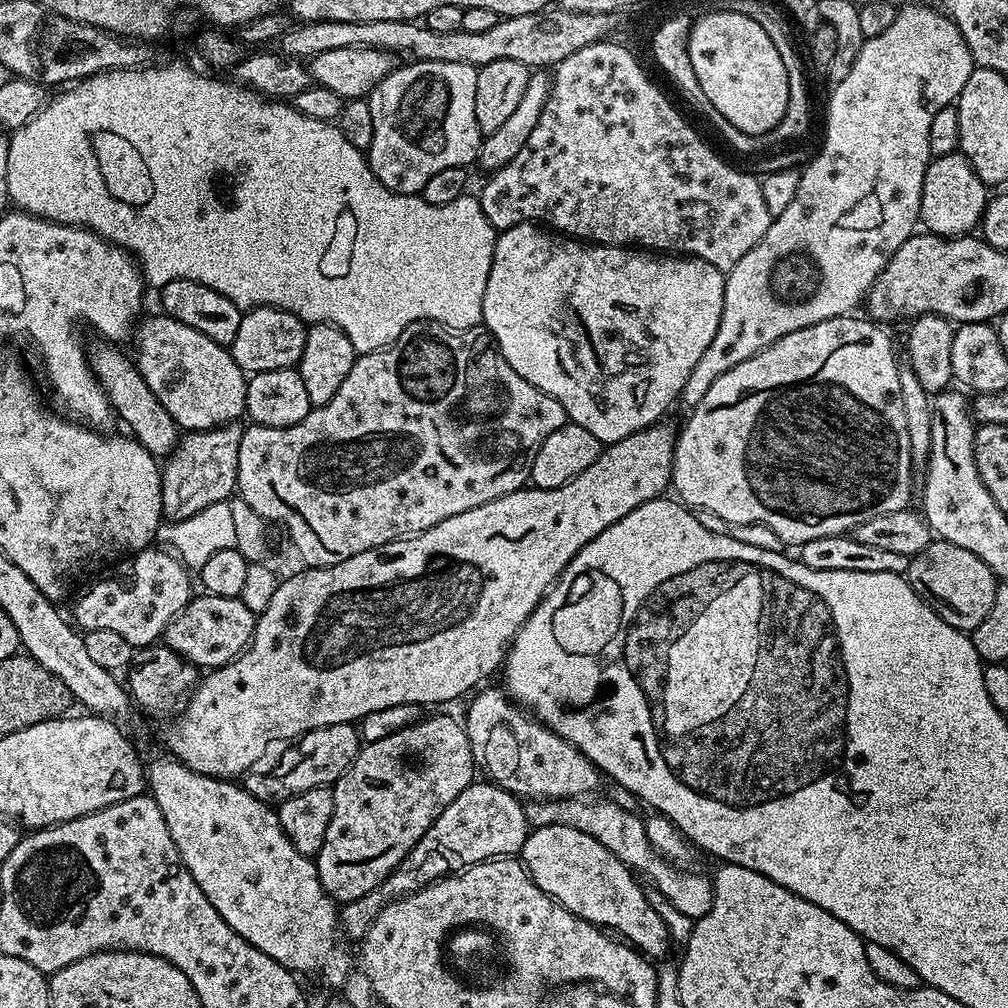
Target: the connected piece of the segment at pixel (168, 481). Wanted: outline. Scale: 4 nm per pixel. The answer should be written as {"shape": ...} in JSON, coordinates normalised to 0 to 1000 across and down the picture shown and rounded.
{"shape":[[[230,418],[218,425],[184,430],[164,455],[159,478],[159,500],[165,516],[175,519],[206,502],[223,499],[235,485],[236,447],[241,422]]]}

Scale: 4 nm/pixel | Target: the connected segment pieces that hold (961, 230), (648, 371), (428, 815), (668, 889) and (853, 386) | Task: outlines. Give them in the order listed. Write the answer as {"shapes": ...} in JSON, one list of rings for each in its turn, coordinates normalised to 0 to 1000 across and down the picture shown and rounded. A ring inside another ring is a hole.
{"shapes":[[[[949,149],[938,155],[926,155],[915,181],[912,221],[927,234],[959,234],[971,223],[982,193],[981,184],[966,173],[966,165]]],[[[521,220],[499,227],[492,235],[490,256],[486,260],[486,272],[482,276],[482,292],[478,296],[478,321],[488,330],[488,336],[491,337],[498,355],[506,359],[512,370],[522,375],[526,383],[546,391],[546,395],[550,395],[560,404],[561,414],[566,420],[585,427],[585,431],[589,431],[589,435],[593,435],[596,441],[602,442],[652,420],[658,414],[655,412],[667,400],[675,397],[675,389],[681,383],[681,375],[685,375],[685,367],[692,363],[692,355],[696,355],[700,343],[708,339],[708,331],[716,315],[718,275],[719,271],[713,270],[709,262],[693,258],[691,254],[652,252],[650,249],[636,248],[631,244],[604,244],[580,240],[545,228],[535,221]]],[[[429,710],[426,714],[425,711],[419,712],[414,718],[403,720],[375,736],[361,738],[356,748],[353,749],[353,755],[338,768],[336,774],[333,775],[329,782],[331,804],[327,812],[327,819],[323,819],[323,835],[319,835],[319,843],[312,850],[315,871],[319,875],[321,886],[324,889],[328,889],[330,893],[338,898],[351,895],[351,891],[359,891],[363,887],[367,887],[367,883],[374,881],[403,852],[410,839],[421,830],[423,823],[435,812],[435,808],[438,808],[438,804],[442,800],[446,800],[446,796],[450,796],[450,792],[454,792],[454,788],[458,788],[458,784],[462,784],[469,778],[470,770],[468,770],[468,766],[470,767],[470,755],[463,725],[455,713],[447,714],[444,710]]],[[[568,792],[565,794],[538,794],[528,796],[521,801],[520,807],[528,821],[538,819],[565,819],[569,823],[577,823],[577,827],[585,827],[605,847],[609,847],[619,858],[634,867],[640,874],[644,873],[652,886],[661,890],[659,897],[666,895],[669,904],[681,907],[681,911],[692,914],[706,901],[706,874],[694,865],[678,865],[670,861],[664,850],[653,847],[641,831],[639,813],[635,810],[625,808],[625,804],[617,804],[617,800],[607,797],[606,793],[587,794],[591,792]],[[636,865],[636,866],[635,866]],[[639,869],[640,870],[639,870]]],[[[849,312],[828,313],[819,319],[788,327],[775,337],[770,337],[763,345],[757,345],[708,375],[696,399],[692,399],[692,403],[682,410],[683,418],[679,426],[674,426],[671,449],[667,455],[666,483],[671,483],[670,491],[684,505],[695,509],[707,508],[712,515],[722,520],[755,520],[763,524],[776,539],[793,542],[808,534],[844,530],[851,522],[855,522],[855,518],[871,514],[871,510],[883,510],[887,506],[902,503],[907,469],[903,431],[899,427],[899,407],[895,405],[895,387],[891,383],[893,361],[885,346],[884,335],[873,326],[876,324],[864,316],[852,317],[851,314]]]]}

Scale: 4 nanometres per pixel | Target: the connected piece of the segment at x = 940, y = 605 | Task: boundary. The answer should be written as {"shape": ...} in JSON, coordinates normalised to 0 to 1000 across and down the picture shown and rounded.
{"shape":[[[932,534],[926,535],[919,546],[902,555],[899,574],[938,618],[959,627],[978,613],[992,580],[991,574],[968,550]]]}

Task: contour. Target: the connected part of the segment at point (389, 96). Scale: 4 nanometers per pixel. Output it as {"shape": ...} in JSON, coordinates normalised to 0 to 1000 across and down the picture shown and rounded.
{"shape":[[[414,60],[402,65],[394,65],[391,70],[363,98],[367,105],[367,117],[371,117],[371,137],[363,149],[365,164],[370,173],[388,190],[398,190],[404,194],[420,191],[423,181],[438,169],[459,167],[467,164],[476,154],[478,132],[474,119],[470,117],[470,89],[472,88],[471,63],[458,62],[431,62]]]}

